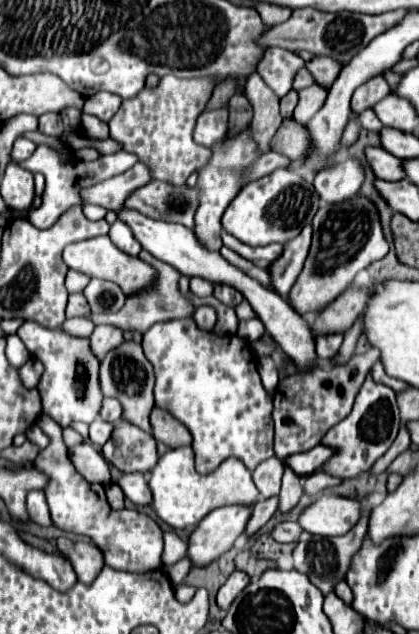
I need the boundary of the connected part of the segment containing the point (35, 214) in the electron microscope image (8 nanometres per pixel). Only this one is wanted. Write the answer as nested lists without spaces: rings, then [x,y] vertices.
[[[47,144],[37,146],[37,150],[33,152],[31,158],[19,162],[19,166],[23,166],[25,170],[29,170],[29,172],[41,172],[41,174],[45,176],[43,204],[41,204],[39,208],[33,208],[33,210],[29,212],[29,216],[27,216],[29,222],[31,222],[33,226],[37,226],[37,228],[51,228],[51,226],[57,222],[57,218],[59,218],[67,208],[71,208],[71,206],[75,206],[75,204],[83,206],[83,200],[81,200],[81,194],[79,194],[81,188],[89,188],[89,186],[93,186],[93,184],[97,184],[97,182],[103,182],[103,180],[113,178],[113,176],[117,176],[117,174],[123,174],[123,172],[127,172],[135,162],[137,162],[137,156],[135,156],[135,154],[129,154],[129,152],[125,152],[125,150],[119,150],[119,152],[115,152],[115,154],[101,156],[101,158],[95,160],[95,162],[71,162],[71,164],[61,164],[59,154],[55,152],[55,148],[51,148],[51,146],[47,146]]]

